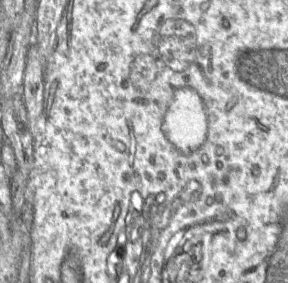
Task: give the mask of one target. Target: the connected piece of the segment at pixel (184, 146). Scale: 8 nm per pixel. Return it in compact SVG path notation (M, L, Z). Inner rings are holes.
M180 88L174 94L163 120L163 131L175 148L184 154L198 149L208 134L208 116L200 94Z

